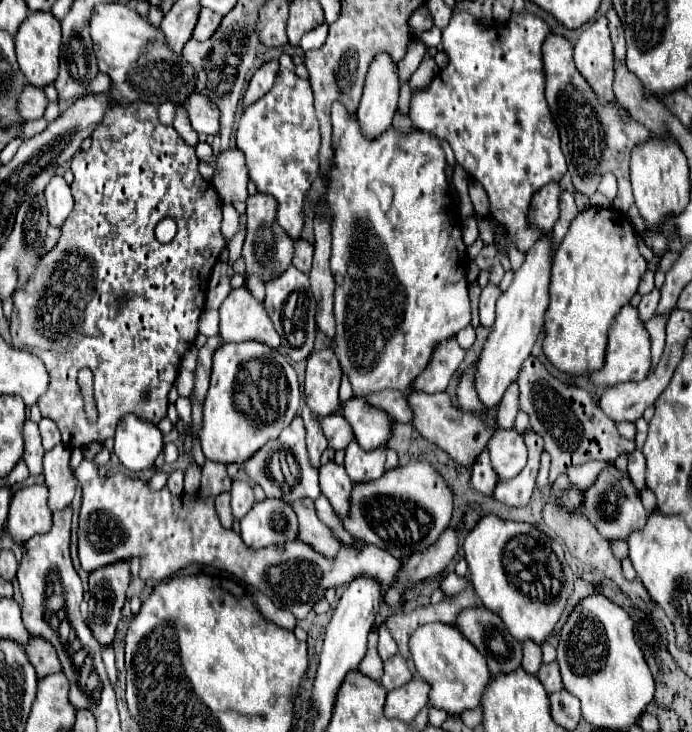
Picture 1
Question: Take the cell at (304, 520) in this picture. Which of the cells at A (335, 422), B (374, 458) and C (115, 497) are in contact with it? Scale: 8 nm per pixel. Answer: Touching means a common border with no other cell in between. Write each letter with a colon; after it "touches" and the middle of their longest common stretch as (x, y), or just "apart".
A: apart
B: apart
C: touches (320, 551)

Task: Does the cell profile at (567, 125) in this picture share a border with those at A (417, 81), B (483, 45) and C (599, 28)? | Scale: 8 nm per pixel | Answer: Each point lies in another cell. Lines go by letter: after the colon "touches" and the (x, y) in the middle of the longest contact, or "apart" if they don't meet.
A: apart
B: touches (543, 67)
C: touches (587, 80)

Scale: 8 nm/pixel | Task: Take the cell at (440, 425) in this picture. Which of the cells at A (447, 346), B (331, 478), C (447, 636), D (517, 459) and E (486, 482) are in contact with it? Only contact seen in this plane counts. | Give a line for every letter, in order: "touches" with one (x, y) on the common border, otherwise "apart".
A: touches (426, 391)
B: apart
C: apart
D: touches (490, 437)
E: touches (476, 457)

